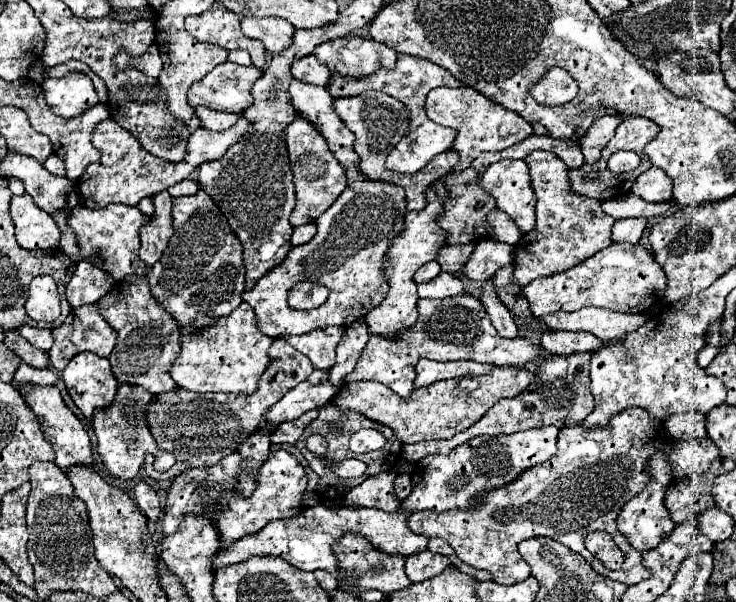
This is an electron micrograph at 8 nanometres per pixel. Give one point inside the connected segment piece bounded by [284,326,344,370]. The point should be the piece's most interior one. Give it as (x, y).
(319, 345)

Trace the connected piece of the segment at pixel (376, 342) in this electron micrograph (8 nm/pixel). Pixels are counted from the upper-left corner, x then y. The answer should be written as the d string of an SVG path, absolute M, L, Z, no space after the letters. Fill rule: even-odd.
M460 294L460 296L444 298L444 300L418 300L418 320L416 320L416 324L410 326L406 332L398 332L394 338L370 336L370 340L368 340L368 344L366 344L366 348L364 348L364 352L362 352L362 356L360 356L360 360L358 360L358 364L356 364L356 368L354 368L354 372L350 372L350 374L346 376L346 382L352 382L352 380L380 380L380 382L386 384L392 392L396 392L400 398L406 398L406 396L410 396L410 392L414 390L414 378L416 378L416 370L414 370L414 366L416 366L416 362L418 362L420 358L432 358L432 360L442 360L442 362L448 362L448 360L474 360L474 362L492 362L492 364L496 364L496 366L526 368L526 366L530 366L532 362L536 362L536 360L540 358L540 354L542 354L540 344L534 344L534 342L530 342L528 338L522 338L522 336L518 336L518 338L514 338L514 340L510 340L510 338L502 338L502 336L494 330L494 326L492 326L492 322L490 322L490 318L488 318L488 314L486 314L482 302L480 302L478 298L474 298L474 296L470 296L470 294Z

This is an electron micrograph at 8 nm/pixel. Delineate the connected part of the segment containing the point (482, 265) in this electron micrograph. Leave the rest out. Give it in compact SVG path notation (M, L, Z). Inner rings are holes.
M480 240L476 242L474 252L468 258L468 264L464 266L464 276L468 280L490 280L494 276L494 270L498 266L512 264L514 248L510 244L502 244L498 240Z

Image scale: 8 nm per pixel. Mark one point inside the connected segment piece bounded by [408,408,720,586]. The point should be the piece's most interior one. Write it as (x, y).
(595, 471)

